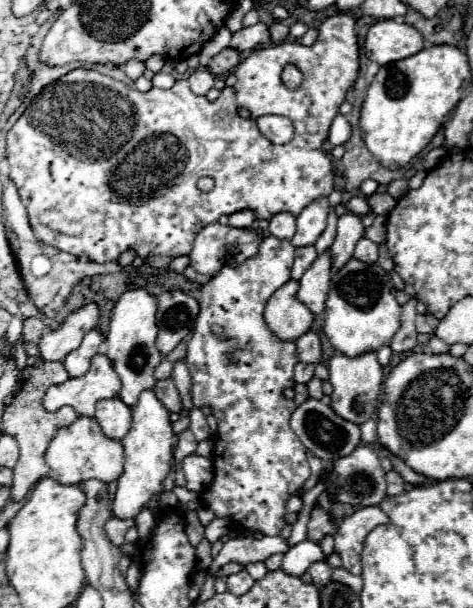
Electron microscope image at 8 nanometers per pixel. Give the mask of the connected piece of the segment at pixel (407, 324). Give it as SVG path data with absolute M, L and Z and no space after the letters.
M411 298L405 306L403 306L403 314L401 314L401 326L399 330L395 332L393 340L391 340L391 350L397 354L397 352L407 352L407 350L413 350L415 342L417 342L417 330L415 330L415 304L417 300Z

